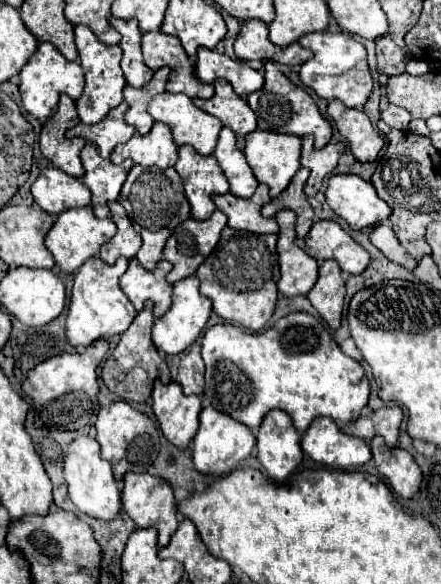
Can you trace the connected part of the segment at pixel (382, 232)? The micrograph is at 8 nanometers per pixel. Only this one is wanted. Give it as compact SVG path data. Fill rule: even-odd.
M378 224L370 234L370 242L392 262L396 262L408 270L414 270L418 266L418 260L406 252L406 248L400 244L400 240L396 238L394 230L388 224Z

